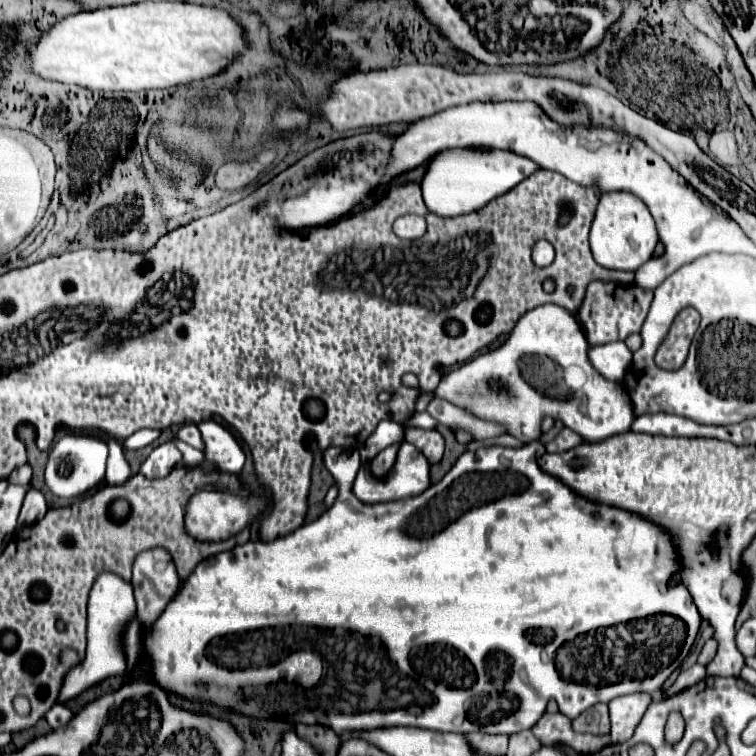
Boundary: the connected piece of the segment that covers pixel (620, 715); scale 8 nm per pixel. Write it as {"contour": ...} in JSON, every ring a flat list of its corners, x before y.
{"contour":[[633,693,633,695,623,695,615,697,609,701,609,713,611,713,611,737,621,739,625,743,635,727,639,725,643,713,651,705,651,695,649,693]]}

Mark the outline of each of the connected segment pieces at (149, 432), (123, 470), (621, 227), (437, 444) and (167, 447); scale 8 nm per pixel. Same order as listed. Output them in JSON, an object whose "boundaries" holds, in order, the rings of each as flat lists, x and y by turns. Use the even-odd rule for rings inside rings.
{"boundaries":[[[141,429,137,433,133,433,131,437,125,439,123,447,125,449,141,449,141,447,147,447,149,443,155,441,155,431,153,429]],[[109,435,109,459,107,459,107,475,105,483,107,485,121,485,131,477,131,467,123,457,123,447,121,443]],[[627,191,601,195,589,233,591,252,599,265,612,270,635,272,652,257,657,241,659,235,655,229,655,221,641,199],[629,253,634,253,634,256,632,254,632,258,629,258]],[[407,429,405,439,413,443,429,463,439,463,443,457,443,447,445,441,439,431,423,431,423,429]],[[168,441,157,448,145,459,141,465,141,473,147,479,159,479,165,477,171,469,179,467,183,463,182,454,172,441]]]}

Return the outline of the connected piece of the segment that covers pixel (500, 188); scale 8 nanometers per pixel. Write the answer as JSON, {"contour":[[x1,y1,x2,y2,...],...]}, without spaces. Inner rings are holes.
{"contour":[[447,149,427,161,427,171,421,179,423,199,429,211,441,217,465,215,481,209,491,199,507,193,527,179,539,165,511,151,501,149]]}

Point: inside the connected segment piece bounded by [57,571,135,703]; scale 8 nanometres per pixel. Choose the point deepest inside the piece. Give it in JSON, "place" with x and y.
{"place":[111,606]}

